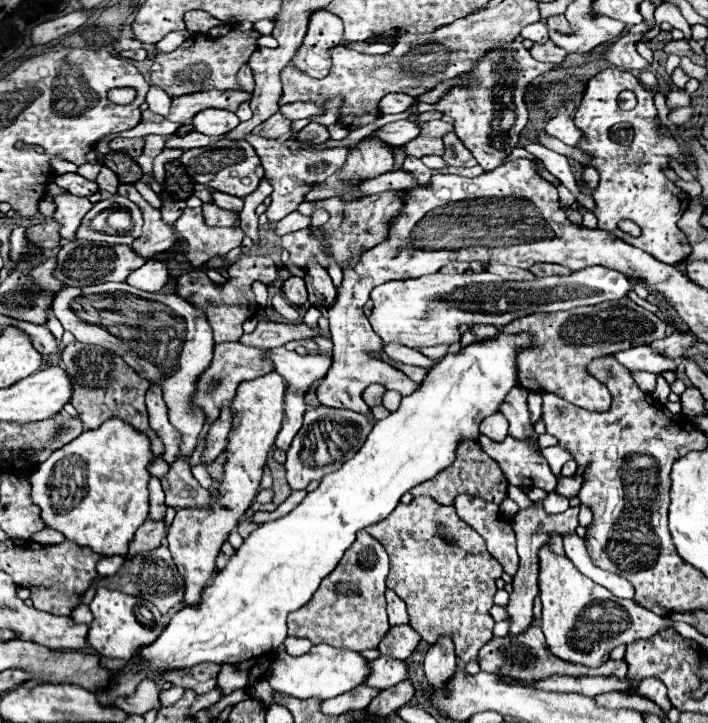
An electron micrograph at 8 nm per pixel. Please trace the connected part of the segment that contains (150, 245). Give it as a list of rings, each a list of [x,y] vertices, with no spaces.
[[[144,201],[142,215],[144,215],[144,231],[142,231],[140,239],[136,239],[136,241],[130,245],[136,255],[142,255],[144,259],[148,259],[148,257],[152,257],[154,253],[160,253],[160,251],[164,251],[164,249],[176,245],[178,235],[174,233],[174,229],[172,229],[170,225],[162,223],[158,209],[150,207],[150,205]]]

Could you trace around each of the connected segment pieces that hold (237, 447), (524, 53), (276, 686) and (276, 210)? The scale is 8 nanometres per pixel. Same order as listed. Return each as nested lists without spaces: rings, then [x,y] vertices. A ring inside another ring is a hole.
[[[270,371],[258,379],[244,381],[238,387],[238,395],[232,401],[234,411],[234,429],[230,433],[228,443],[228,461],[224,465],[224,479],[218,487],[222,497],[212,499],[212,511],[200,509],[180,509],[174,517],[172,527],[168,529],[168,549],[172,553],[174,563],[180,569],[180,575],[186,581],[184,603],[196,603],[206,581],[212,577],[216,569],[216,555],[220,553],[222,543],[228,539],[230,531],[236,529],[240,517],[250,507],[252,497],[258,493],[262,469],[266,465],[268,451],[275,442],[282,413],[284,413],[284,389],[286,381],[276,371]]]
[[[516,39],[510,47],[494,47],[484,51],[472,61],[472,69],[460,75],[464,85],[452,85],[446,89],[438,103],[420,103],[417,113],[442,111],[448,119],[454,121],[456,135],[472,151],[484,171],[490,171],[502,163],[500,159],[504,153],[510,153],[510,149],[518,145],[520,129],[524,129],[528,123],[528,109],[524,105],[526,85],[538,81],[538,77],[548,75],[550,69],[552,67],[532,59],[528,49]]]
[[[314,645],[306,655],[300,657],[292,657],[284,649],[276,651],[266,679],[272,685],[272,689],[280,695],[292,695],[298,699],[308,699],[308,697],[330,699],[362,685],[368,673],[370,669],[366,665],[366,659],[360,657],[358,653],[336,649],[330,645]]]
[[[246,135],[244,137],[250,145],[254,145],[254,149],[258,151],[260,159],[262,159],[262,167],[266,171],[266,177],[270,179],[272,185],[272,195],[270,195],[270,205],[266,209],[266,217],[270,225],[276,225],[282,217],[286,217],[288,213],[292,213],[296,209],[296,205],[304,199],[304,195],[310,191],[308,183],[312,181],[322,181],[328,175],[334,173],[334,169],[338,165],[342,165],[346,161],[348,149],[346,147],[336,147],[336,149],[324,149],[324,151],[306,151],[300,149],[298,143],[294,141],[286,141],[286,143],[278,143],[272,139],[264,139],[264,137],[256,137],[256,135]]]

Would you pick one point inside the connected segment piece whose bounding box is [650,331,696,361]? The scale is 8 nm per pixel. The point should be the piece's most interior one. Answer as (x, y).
(675, 345)

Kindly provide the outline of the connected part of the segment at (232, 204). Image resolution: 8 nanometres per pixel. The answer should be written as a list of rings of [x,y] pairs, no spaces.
[[[210,191],[212,201],[222,207],[222,209],[230,209],[230,211],[240,211],[242,209],[242,199],[238,199],[236,195],[226,195],[224,191]]]

